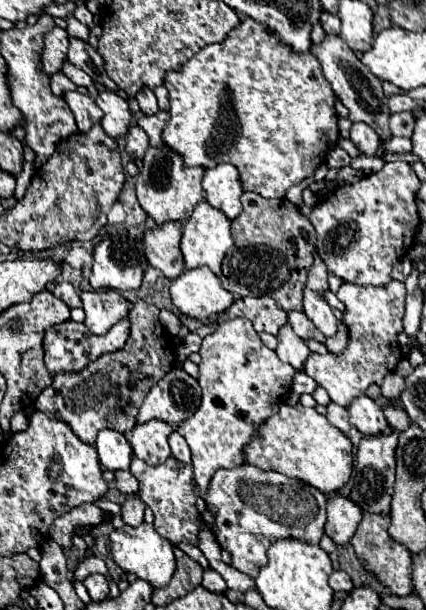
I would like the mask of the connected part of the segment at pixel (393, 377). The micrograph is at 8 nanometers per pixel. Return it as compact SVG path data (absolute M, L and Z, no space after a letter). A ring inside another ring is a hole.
M390 372L382 382L382 396L396 402L400 398L400 392L404 390L404 378L398 372Z

